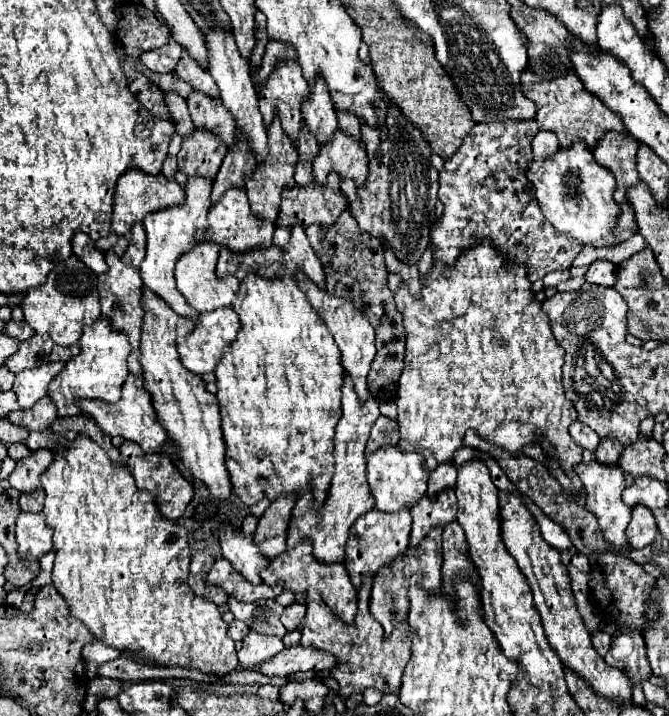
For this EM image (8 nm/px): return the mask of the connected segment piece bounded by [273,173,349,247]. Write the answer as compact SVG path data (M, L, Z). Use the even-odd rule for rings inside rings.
M329 173L325 185L309 183L305 187L299 187L299 185L285 187L281 193L281 209L279 209L279 217L275 221L273 243L277 243L277 247L283 247L289 241L289 231L295 221L301 223L303 227L307 227L309 223L321 223L321 227L331 227L331 223L341 215L341 211L347 209L347 205L349 203L339 189L339 175L337 173Z

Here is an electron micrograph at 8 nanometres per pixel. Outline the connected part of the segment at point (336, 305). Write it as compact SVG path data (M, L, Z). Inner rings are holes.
M297 269L295 273L299 285L301 285L301 291L305 291L305 295L309 297L311 305L319 311L319 315L325 319L325 323L329 325L329 329L333 331L333 337L335 337L335 343L341 351L341 361L343 361L343 367L347 369L347 373L351 375L353 383L355 383L355 391L359 395L361 401L365 401L369 397L369 389L367 389L367 373L369 373L369 365L375 357L375 331L373 327L369 325L369 319L367 315L361 315L359 309L355 309L353 303L349 303L351 299L347 297L337 297L337 295L331 295L331 293L323 293L323 289L319 289L313 281L307 279L307 275Z

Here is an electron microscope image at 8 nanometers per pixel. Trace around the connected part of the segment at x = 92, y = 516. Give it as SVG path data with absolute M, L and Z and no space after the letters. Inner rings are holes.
M77 435L75 441L65 443L65 447L61 449L63 453L55 453L53 463L47 467L47 471L41 475L41 485L45 489L45 517L49 521L49 527L53 529L53 543L57 549L57 557L55 557L55 565L53 565L53 585L55 589L61 593L61 597L67 601L69 611L75 619L79 619L81 623L85 623L85 627L101 641L105 641L107 645L115 647L115 649L137 649L137 655L143 663L153 665L159 663L163 667L193 667L193 669L201 669L205 673L217 673L217 675L225 675L229 671L233 671L237 667L237 651L233 645L233 639L227 635L227 623L221 619L219 607L211 601L205 601L201 597L197 597L191 587L187 585L187 575L189 575L189 541L187 541L187 529L181 527L179 523L165 519L159 511L157 511L157 503L155 497L149 491L141 491L135 485L135 479L131 475L131 471L125 465L115 465L107 453L95 443L91 441L87 435Z

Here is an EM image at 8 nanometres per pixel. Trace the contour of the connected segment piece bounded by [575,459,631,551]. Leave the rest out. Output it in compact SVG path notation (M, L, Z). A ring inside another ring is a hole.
M593 459L591 463L579 463L575 467L575 473L579 475L579 479L583 481L583 489L587 495L587 503L585 507L597 517L603 535L609 543L613 543L613 547L617 549L629 549L627 547L627 539L625 539L625 527L631 521L631 509L623 503L623 489L625 489L625 475L623 469L619 465L603 465L597 459Z

